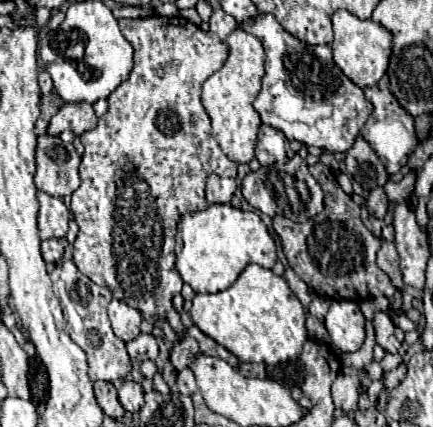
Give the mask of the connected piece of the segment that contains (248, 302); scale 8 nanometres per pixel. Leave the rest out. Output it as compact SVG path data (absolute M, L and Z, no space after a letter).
M254 263L248 265L228 289L192 299L194 325L244 363L278 365L300 357L306 343L304 319L306 311L286 279Z

